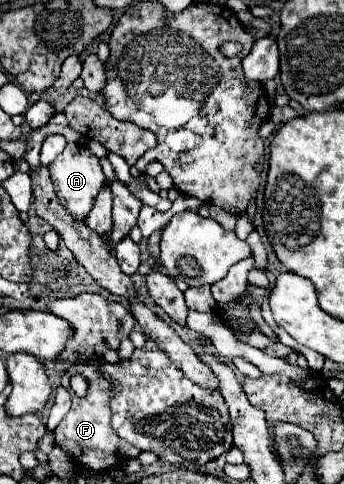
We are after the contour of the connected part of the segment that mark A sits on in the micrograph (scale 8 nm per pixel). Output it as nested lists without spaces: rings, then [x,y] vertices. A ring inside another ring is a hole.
[[[68,143],[66,149],[58,155],[58,159],[48,167],[52,175],[52,183],[56,189],[56,195],[60,197],[62,205],[78,219],[86,219],[90,209],[94,207],[94,199],[100,191],[100,187],[106,183],[106,175],[100,169],[100,159],[92,155],[92,151],[78,143]]]

